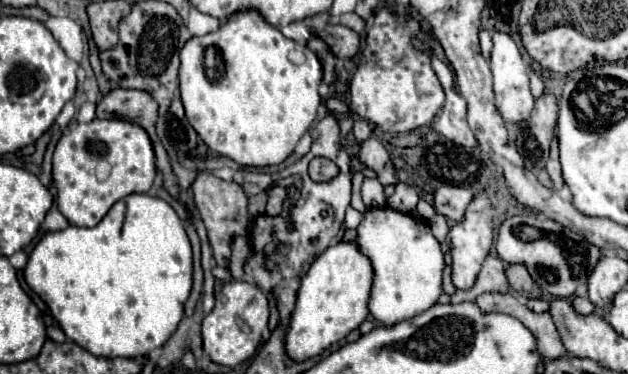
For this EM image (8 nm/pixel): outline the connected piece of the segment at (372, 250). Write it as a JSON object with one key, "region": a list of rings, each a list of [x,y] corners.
{"region":[[[389,206],[373,208],[363,214],[363,222],[357,228],[357,242],[373,262],[373,288],[369,298],[371,316],[393,326],[401,320],[415,318],[433,304],[437,304],[443,292],[443,252],[427,222],[393,210]]]}

